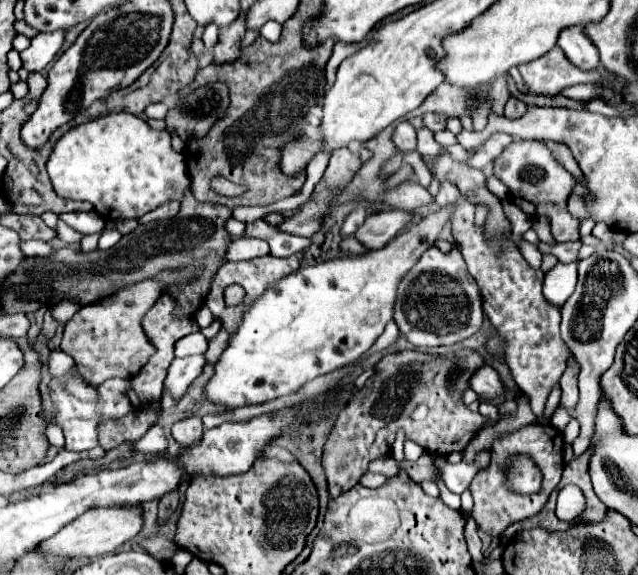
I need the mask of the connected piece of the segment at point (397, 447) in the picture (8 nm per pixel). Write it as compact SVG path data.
M398 431L395 442L393 443L391 448L392 457L393 459L395 459L395 461L403 461L403 459L405 458L403 452L405 441L406 437L403 431Z

